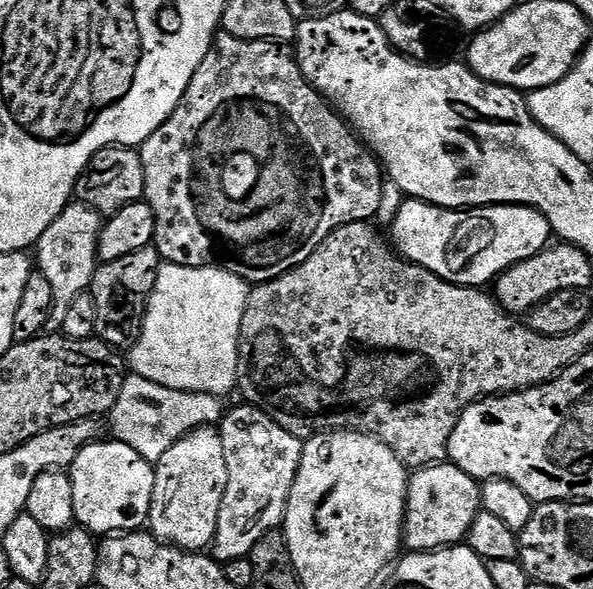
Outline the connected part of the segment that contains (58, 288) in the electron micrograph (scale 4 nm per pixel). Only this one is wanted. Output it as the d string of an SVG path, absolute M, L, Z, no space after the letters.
M70 202L38 238L35 245L35 264L40 276L46 279L54 305L68 306L74 298L88 289L93 273L99 267L97 235L101 232L102 223L102 217L93 208L80 202Z

